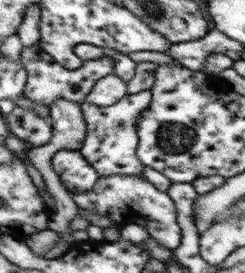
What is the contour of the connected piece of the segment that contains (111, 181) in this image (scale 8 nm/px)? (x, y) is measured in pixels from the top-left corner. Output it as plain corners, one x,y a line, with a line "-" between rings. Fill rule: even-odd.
109,175
101,177
92,189
86,191
70,190
74,203
82,209
92,209
102,217
114,221
120,229
132,223
148,230
160,245
174,249
181,242
181,227
177,222
177,213
172,198
167,192
160,191
154,184
140,176

